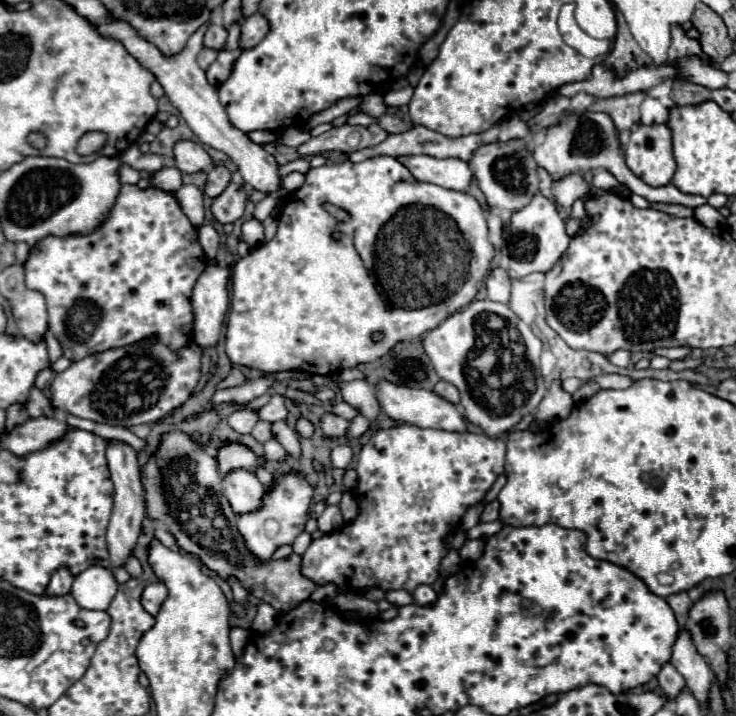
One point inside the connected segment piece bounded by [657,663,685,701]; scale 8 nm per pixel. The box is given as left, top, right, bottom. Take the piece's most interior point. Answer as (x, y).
(670, 681)

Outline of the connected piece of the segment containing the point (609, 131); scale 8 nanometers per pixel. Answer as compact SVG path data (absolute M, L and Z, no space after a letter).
M583 113L583 115L571 115L569 121L559 121L557 125L551 125L547 129L547 137L543 141L543 145L539 145L533 151L533 157L537 161L537 165L545 167L551 175L551 179L561 179L563 175L571 173L571 171L589 171L589 169L607 169L611 171L621 183L625 183L633 193L645 197L651 203L671 203L671 205L685 205L685 207L699 207L705 205L707 199L699 197L699 195L687 195L681 193L675 185L663 185L663 187L651 187L643 181L639 181L639 177L635 177L623 159L623 149L619 145L619 137L615 133L615 125L611 121L609 115L605 113Z

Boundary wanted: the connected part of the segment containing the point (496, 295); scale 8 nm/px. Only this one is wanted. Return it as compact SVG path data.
M501 267L491 269L491 273L487 277L487 297L491 301L507 303L509 295L511 295L511 279L509 279L507 271Z

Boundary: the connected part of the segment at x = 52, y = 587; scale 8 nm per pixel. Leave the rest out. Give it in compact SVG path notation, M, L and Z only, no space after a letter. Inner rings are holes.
M61 567L61 569L51 577L45 595L47 595L47 597L67 595L67 593L71 593L71 585L73 585L73 575L71 575L65 567Z

